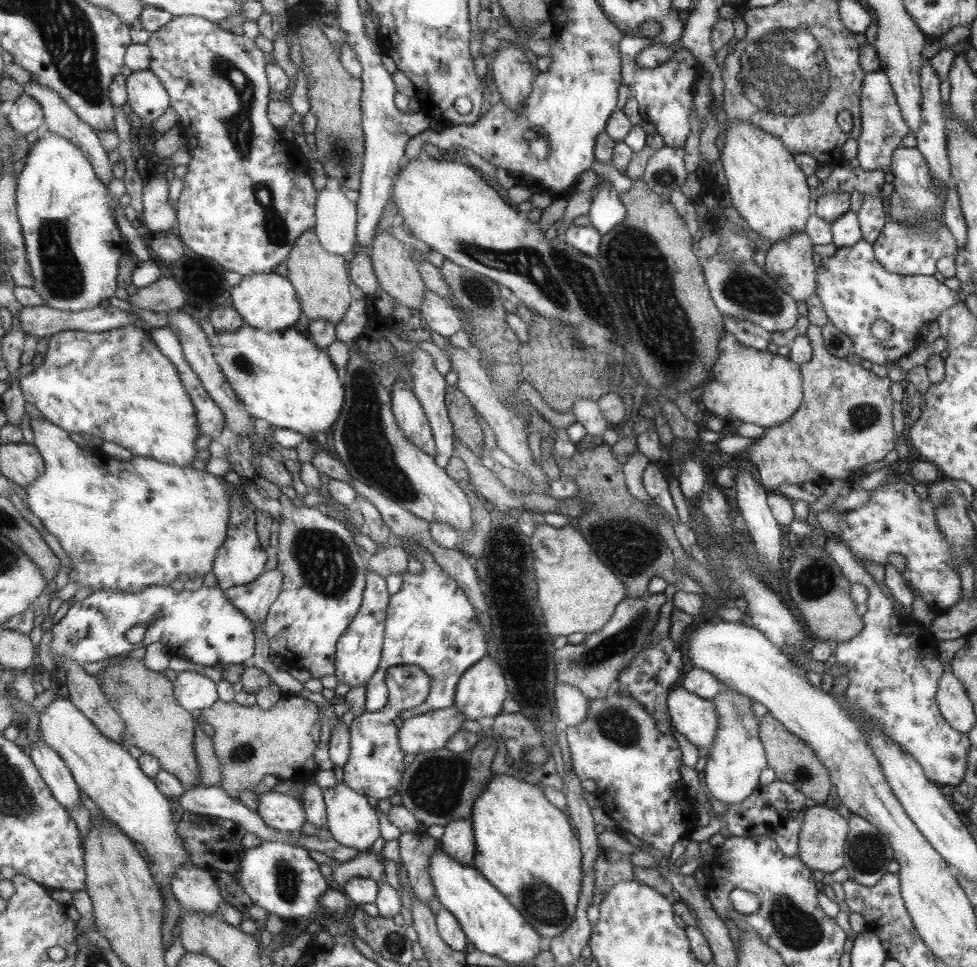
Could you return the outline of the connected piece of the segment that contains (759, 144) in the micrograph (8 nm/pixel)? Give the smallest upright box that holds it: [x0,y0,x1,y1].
[719,122,810,245]

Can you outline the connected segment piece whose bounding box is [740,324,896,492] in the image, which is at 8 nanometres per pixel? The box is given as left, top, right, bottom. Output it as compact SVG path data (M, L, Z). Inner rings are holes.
M810 324L806 337L812 345L812 358L800 365L804 382L804 402L798 412L782 424L764 427L763 436L756 438L748 448L741 451L741 461L749 464L756 472L756 477L768 490L778 492L780 484L799 484L810 481L821 488L832 480L848 478L852 472L886 460L886 454L894 451L896 430L892 426L892 399L890 386L893 382L880 378L871 370L864 369L860 364L851 364L844 358L836 358L823 338L822 330Z

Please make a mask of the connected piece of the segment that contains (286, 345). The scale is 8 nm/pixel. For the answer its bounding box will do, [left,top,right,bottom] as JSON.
[209,325,346,440]

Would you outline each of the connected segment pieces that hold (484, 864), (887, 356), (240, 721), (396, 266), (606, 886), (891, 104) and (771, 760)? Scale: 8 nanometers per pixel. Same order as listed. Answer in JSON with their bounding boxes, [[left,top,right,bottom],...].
[[471,774,583,940],[816,239,960,367],[202,696,322,798],[370,230,426,308],[592,846,635,895],[857,69,909,176],[759,712,832,805]]

